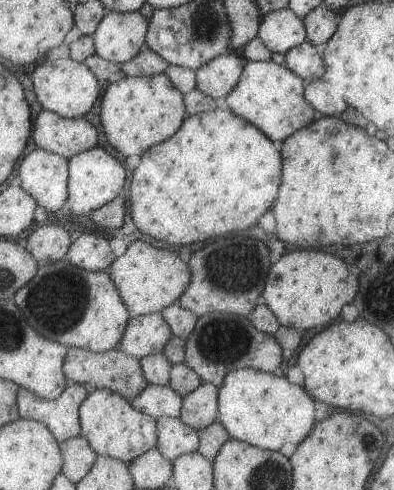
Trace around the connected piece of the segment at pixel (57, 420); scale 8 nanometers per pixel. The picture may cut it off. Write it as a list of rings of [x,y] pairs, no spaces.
[[[70,382],[59,399],[46,400],[34,391],[21,387],[18,395],[21,418],[44,423],[62,444],[82,435],[81,407],[89,393],[84,385]]]

